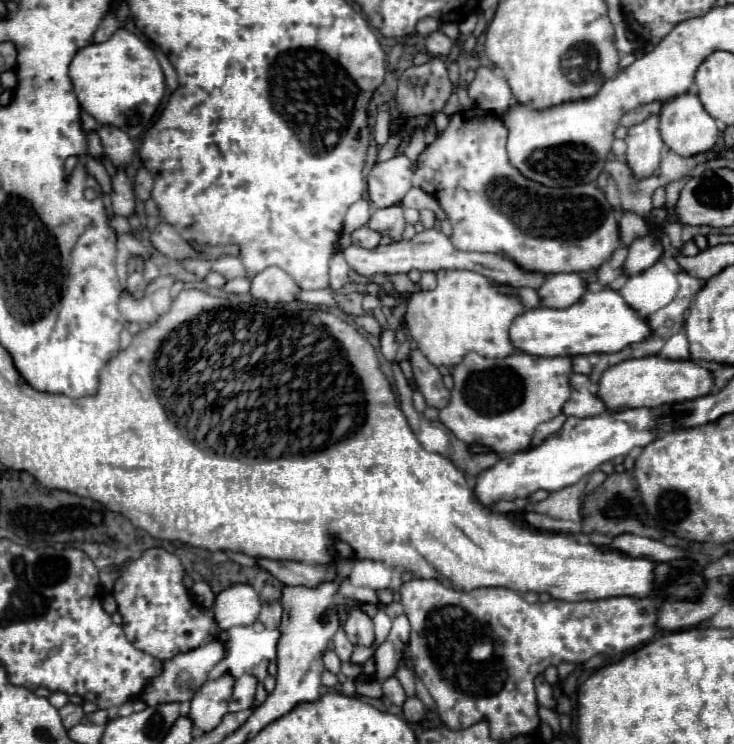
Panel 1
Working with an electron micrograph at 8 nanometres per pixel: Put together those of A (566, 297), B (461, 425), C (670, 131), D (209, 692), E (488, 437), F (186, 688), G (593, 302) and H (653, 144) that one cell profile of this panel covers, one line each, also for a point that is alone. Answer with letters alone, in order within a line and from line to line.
A
B E
C
D
F
G
H

